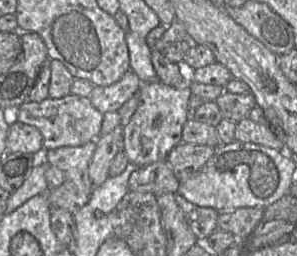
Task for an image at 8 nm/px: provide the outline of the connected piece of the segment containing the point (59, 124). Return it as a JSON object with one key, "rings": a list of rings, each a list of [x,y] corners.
{"rings":[[[69,94],[62,98],[47,98],[41,102],[26,101],[16,114],[16,121],[36,127],[43,136],[44,150],[63,146],[82,146],[100,136],[104,114],[96,109],[88,97]]]}

